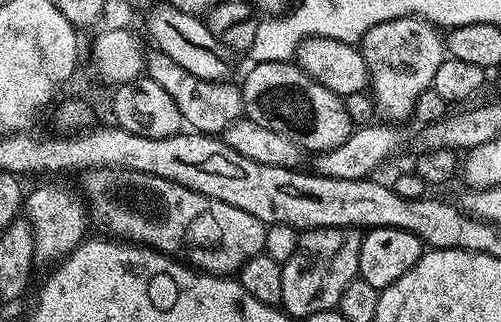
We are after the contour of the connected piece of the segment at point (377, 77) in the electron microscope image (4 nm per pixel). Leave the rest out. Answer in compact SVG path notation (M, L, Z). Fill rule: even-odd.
M401 16L388 22L380 22L360 41L360 51L366 60L366 65L372 77L372 93L378 99L378 104L387 112L389 119L394 122L402 120L414 111L416 98L422 91L433 85L436 78L436 69L444 58L444 36L430 21L420 16Z

